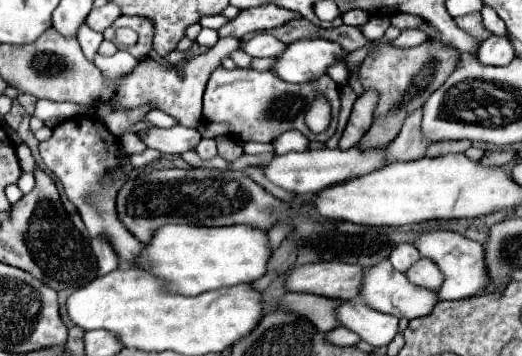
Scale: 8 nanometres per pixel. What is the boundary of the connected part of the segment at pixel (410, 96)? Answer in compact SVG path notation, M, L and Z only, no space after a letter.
M427 41L411 49L399 49L392 42L377 45L377 48L363 61L363 67L359 69L359 81L363 89L377 91L379 101L377 101L371 129L363 135L357 147L359 149L387 147L399 135L401 123L415 109L419 109L437 87L441 87L441 83L451 75L453 67L457 67L457 61L459 61L459 51L445 47L439 41Z

